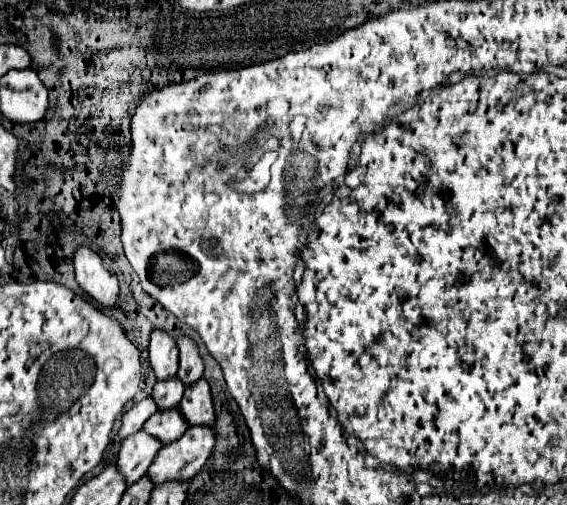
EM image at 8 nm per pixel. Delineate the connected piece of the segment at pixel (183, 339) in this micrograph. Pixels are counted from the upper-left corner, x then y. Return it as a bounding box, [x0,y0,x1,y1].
[176,336,204,386]

